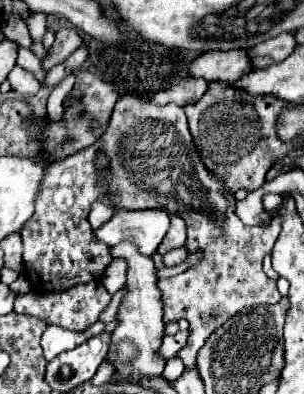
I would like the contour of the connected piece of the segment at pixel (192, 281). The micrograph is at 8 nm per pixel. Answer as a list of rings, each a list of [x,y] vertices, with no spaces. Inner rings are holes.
[[[125,95],[119,97],[113,115],[109,119],[109,127],[103,133],[103,139],[99,139],[89,149],[83,149],[63,161],[53,163],[47,169],[47,175],[43,179],[41,195],[35,203],[33,217],[23,225],[19,231],[23,237],[23,261],[25,271],[29,275],[29,281],[37,291],[63,291],[69,287],[75,287],[79,283],[89,283],[95,279],[101,279],[107,265],[113,261],[109,247],[101,245],[97,241],[91,241],[91,227],[85,225],[87,215],[91,211],[91,205],[99,201],[101,197],[109,197],[119,209],[167,209],[169,213],[177,213],[187,221],[187,249],[197,251],[203,249],[205,257],[197,267],[191,267],[189,271],[175,275],[171,279],[159,279],[159,289],[163,291],[163,322],[177,322],[180,319],[189,321],[189,341],[179,351],[179,357],[183,359],[185,367],[195,367],[197,351],[203,347],[207,337],[221,327],[229,317],[233,317],[237,311],[249,305],[275,305],[282,298],[276,284],[263,284],[269,281],[263,273],[263,257],[271,253],[275,239],[281,233],[281,217],[279,215],[271,219],[269,227],[247,227],[239,221],[235,215],[235,197],[229,195],[223,189],[223,183],[219,183],[201,163],[199,153],[193,145],[185,111],[177,103],[169,105],[155,105],[149,103],[147,97],[139,95]],[[99,155],[105,155],[109,159],[107,175],[99,177],[97,173],[97,159]]]

